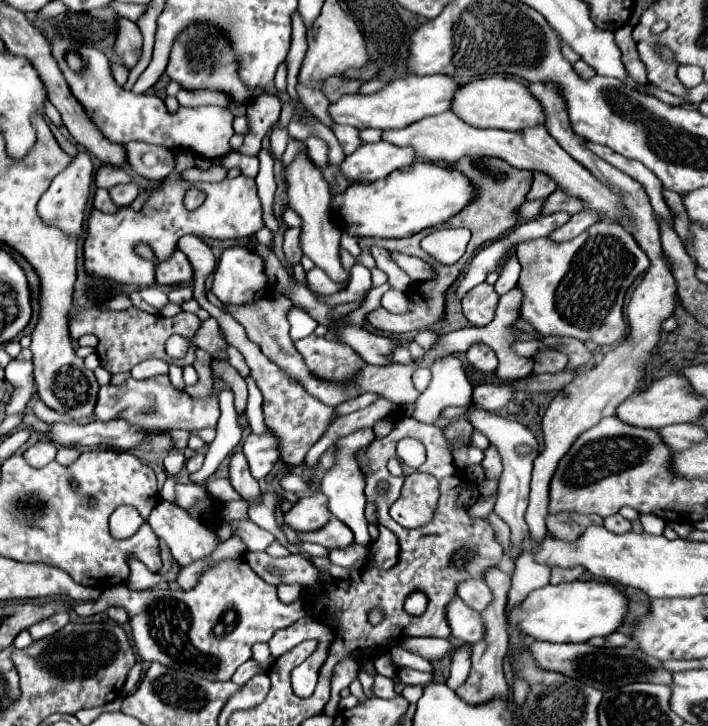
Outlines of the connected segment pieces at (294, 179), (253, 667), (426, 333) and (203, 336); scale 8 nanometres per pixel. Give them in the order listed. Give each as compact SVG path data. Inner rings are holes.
M302 148L292 160L292 164L286 166L286 182L288 182L288 208L302 218L300 248L304 256L308 256L318 268L322 268L336 284L342 284L346 288L350 272L344 270L340 264L340 230L334 216L328 214L332 196L328 192L328 184L324 182L320 170L308 158L306 148Z
M248 660L248 662L244 662L236 672L234 672L234 676L232 676L232 682L234 684L246 684L252 676L256 676L260 672L260 668L258 668L258 664L254 662L254 660Z
M422 330L422 332L418 332L418 334L414 336L414 342L418 342L424 350L430 350L430 348L434 348L434 346L436 346L438 338L440 338L440 334L430 332L430 330Z
M213 317L204 320L191 340L191 344L205 350L210 355L216 350L226 350L227 343L219 335L219 324Z

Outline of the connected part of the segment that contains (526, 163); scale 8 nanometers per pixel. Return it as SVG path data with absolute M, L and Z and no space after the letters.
M444 112L440 116L430 116L424 120L418 120L416 124L410 124L408 128L400 130L382 130L382 142L396 144L400 148L416 148L416 156L426 162L456 162L462 156L496 156L506 160L508 164L522 168L522 170L538 170L548 174L552 180L558 182L562 190L566 190L570 196L578 196L586 202L590 210L596 210L602 214L602 218L616 220L620 216L620 198L610 192L602 182L598 182L582 164L578 164L568 152L564 152L556 140L546 132L544 126L536 128L524 128L518 132L502 132L502 130L480 130L464 124L458 116L452 112Z

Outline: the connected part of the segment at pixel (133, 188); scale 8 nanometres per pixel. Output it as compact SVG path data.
M130 182L130 184L118 184L118 186L110 188L108 192L110 192L110 198L116 206L126 206L136 200L136 196L140 194L140 188Z

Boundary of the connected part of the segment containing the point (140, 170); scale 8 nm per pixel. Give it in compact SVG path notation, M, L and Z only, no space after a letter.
M142 142L126 144L128 166L134 174L148 180L164 180L170 174L170 150Z

